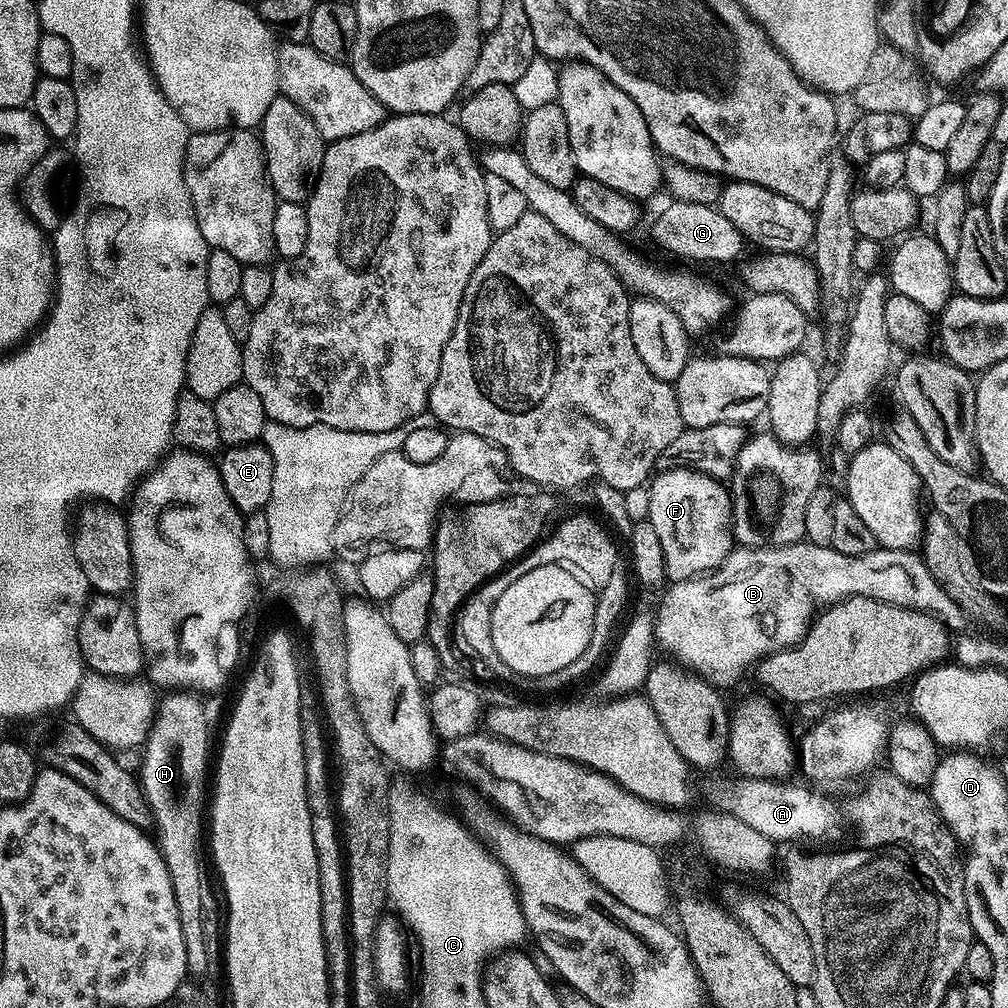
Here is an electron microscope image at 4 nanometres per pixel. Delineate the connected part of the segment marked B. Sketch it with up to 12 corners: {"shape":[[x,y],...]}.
{"shape":[[740,546],[673,583],[666,644],[727,690],[865,596],[969,616],[923,557]]}

